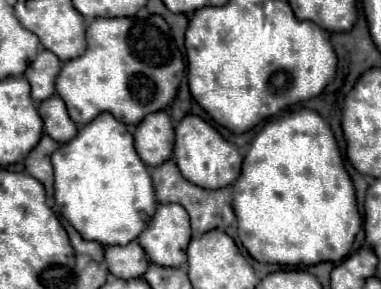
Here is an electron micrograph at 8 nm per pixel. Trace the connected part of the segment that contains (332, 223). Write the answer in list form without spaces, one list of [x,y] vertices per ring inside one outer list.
[[[298,109],[298,111],[292,111],[292,113],[286,113],[282,117],[276,117],[272,121],[268,121],[262,131],[254,137],[252,145],[250,145],[250,151],[246,153],[244,157],[244,165],[242,165],[242,173],[240,177],[234,181],[234,213],[238,217],[238,235],[240,235],[240,241],[242,245],[248,249],[248,253],[260,261],[260,263],[278,263],[278,265],[316,265],[320,261],[340,261],[348,255],[350,247],[352,247],[352,241],[354,241],[354,235],[360,231],[360,225],[362,225],[362,219],[360,219],[360,213],[358,213],[358,207],[356,207],[356,195],[354,195],[354,185],[342,165],[342,157],[340,157],[340,151],[338,151],[338,145],[336,145],[336,139],[332,135],[332,129],[330,125],[316,113],[316,111],[310,111],[310,109]]]

